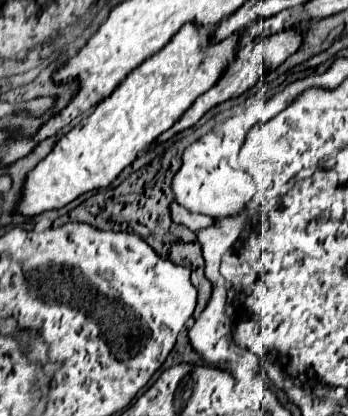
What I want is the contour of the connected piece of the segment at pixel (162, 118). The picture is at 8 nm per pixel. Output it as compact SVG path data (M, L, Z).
M184 24L160 52L138 66L138 70L132 70L102 104L82 116L76 126L56 142L54 150L28 174L24 198L16 210L34 216L44 210L62 208L84 192L110 186L142 150L174 126L200 94L214 86L216 78L220 78L234 60L242 34L244 30L210 44L212 34L204 34L202 26Z

